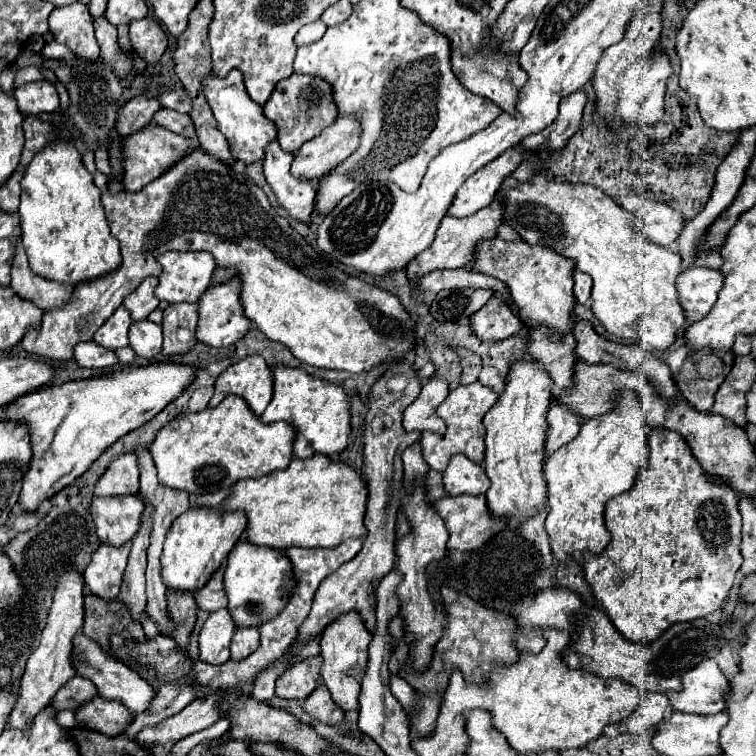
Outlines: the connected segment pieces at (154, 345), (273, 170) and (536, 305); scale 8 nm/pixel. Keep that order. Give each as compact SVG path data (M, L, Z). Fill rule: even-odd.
M138 321L130 327L130 347L138 357L154 357L162 349L162 329L152 321Z
M272 141L264 149L264 175L288 215L302 223L310 223L314 209L314 185L312 181L298 181L290 173L290 161L294 161L294 155L282 151L278 141Z
M500 237L482 241L476 249L474 271L496 277L502 281L512 295L518 317L530 327L548 327L550 335L558 341L574 327L574 261L558 255L552 249L528 245L526 241L508 243Z

